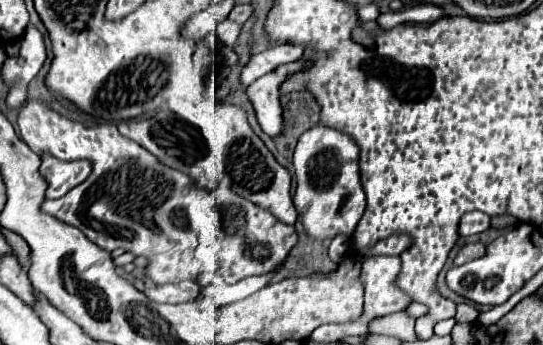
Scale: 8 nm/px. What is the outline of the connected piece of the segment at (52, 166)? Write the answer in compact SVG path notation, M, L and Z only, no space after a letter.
M44 153L40 173L44 173L44 179L48 181L46 199L56 199L66 195L72 187L82 183L91 171L92 165L89 161L60 161Z

